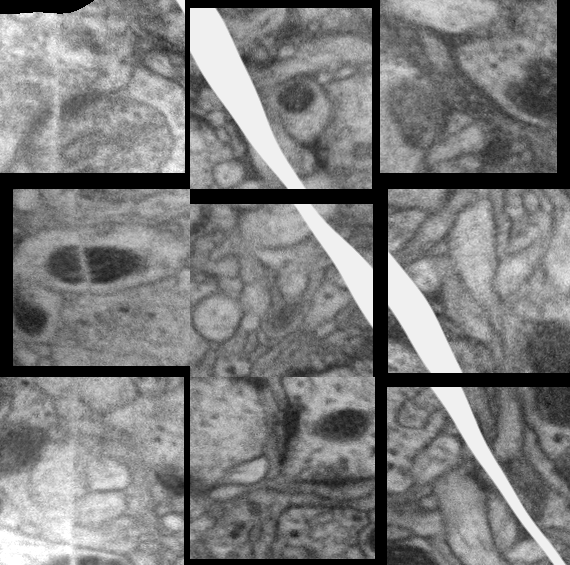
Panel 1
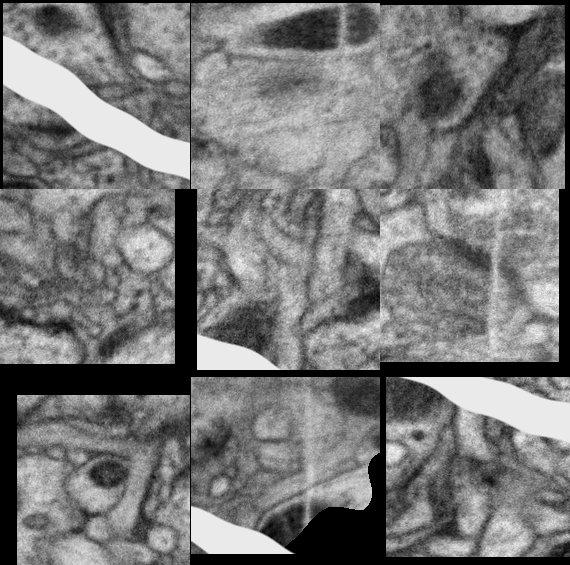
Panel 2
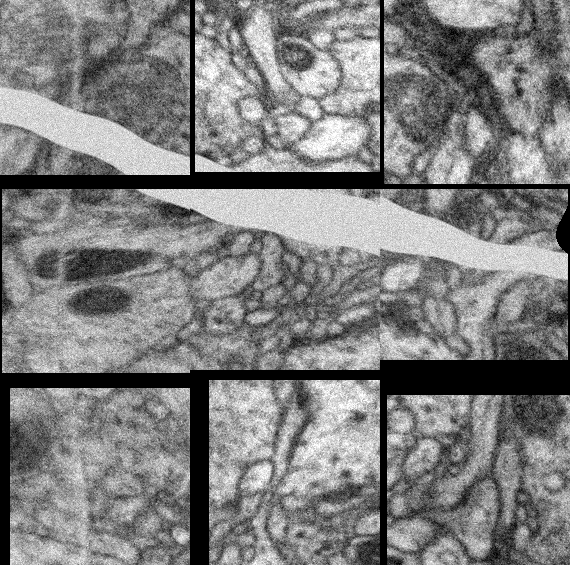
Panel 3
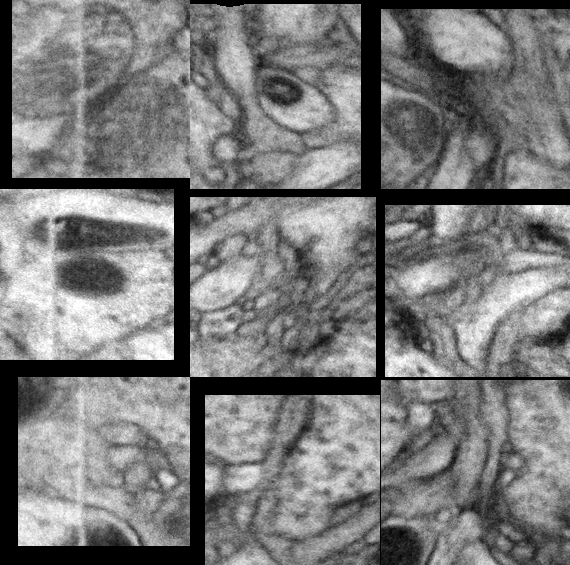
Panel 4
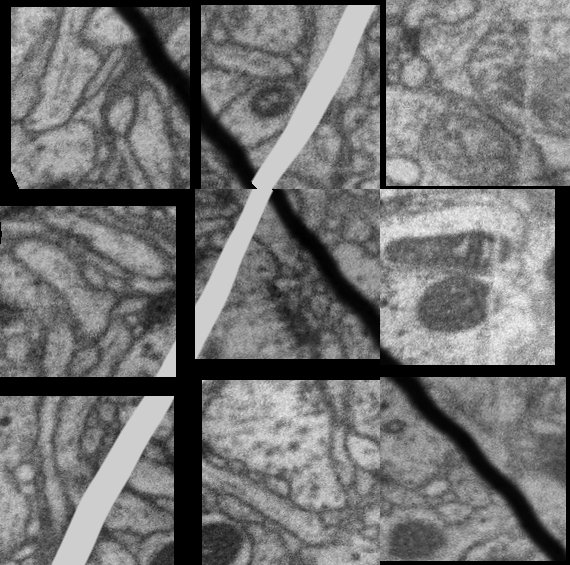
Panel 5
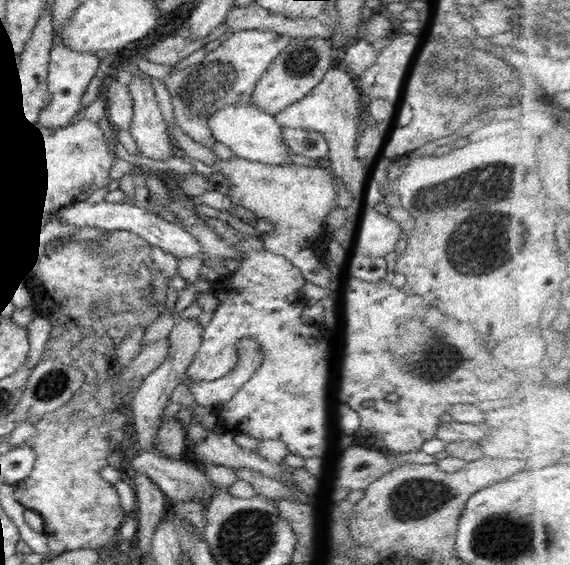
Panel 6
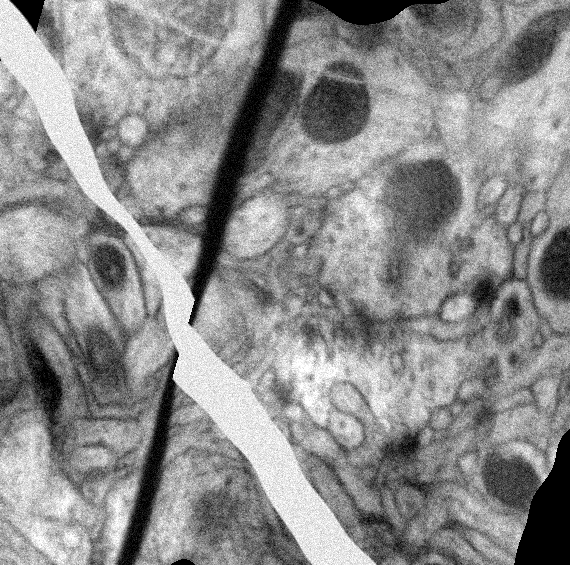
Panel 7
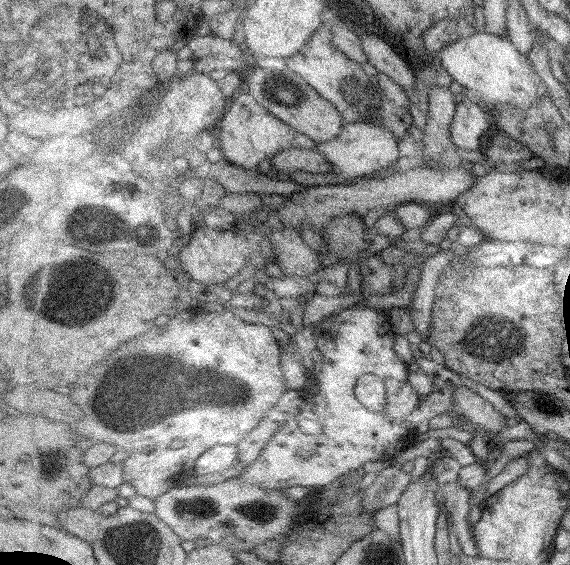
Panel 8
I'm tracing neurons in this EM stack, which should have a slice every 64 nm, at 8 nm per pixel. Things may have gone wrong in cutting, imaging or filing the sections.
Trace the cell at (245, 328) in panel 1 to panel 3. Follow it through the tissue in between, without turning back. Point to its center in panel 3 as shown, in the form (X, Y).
(271, 248)

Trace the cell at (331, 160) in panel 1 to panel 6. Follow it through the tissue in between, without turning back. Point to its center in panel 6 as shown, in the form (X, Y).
(229, 75)

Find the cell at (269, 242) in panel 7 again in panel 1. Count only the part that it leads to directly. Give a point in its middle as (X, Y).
(217, 318)

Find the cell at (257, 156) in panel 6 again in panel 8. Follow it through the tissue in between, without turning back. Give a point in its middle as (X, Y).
(364, 147)

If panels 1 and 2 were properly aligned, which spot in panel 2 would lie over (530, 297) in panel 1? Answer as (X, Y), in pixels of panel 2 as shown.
(277, 280)

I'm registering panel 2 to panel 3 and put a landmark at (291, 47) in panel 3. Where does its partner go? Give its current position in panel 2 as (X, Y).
(110, 466)

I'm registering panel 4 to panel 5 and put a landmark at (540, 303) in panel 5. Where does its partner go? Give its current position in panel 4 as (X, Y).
(2, 274)

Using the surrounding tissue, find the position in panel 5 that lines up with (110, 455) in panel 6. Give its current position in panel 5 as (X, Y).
(22, 466)

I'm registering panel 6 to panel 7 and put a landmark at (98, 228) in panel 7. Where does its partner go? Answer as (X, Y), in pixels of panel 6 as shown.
(330, 45)

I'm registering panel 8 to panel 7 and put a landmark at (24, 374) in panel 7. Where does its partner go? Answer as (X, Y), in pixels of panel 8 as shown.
(405, 28)

